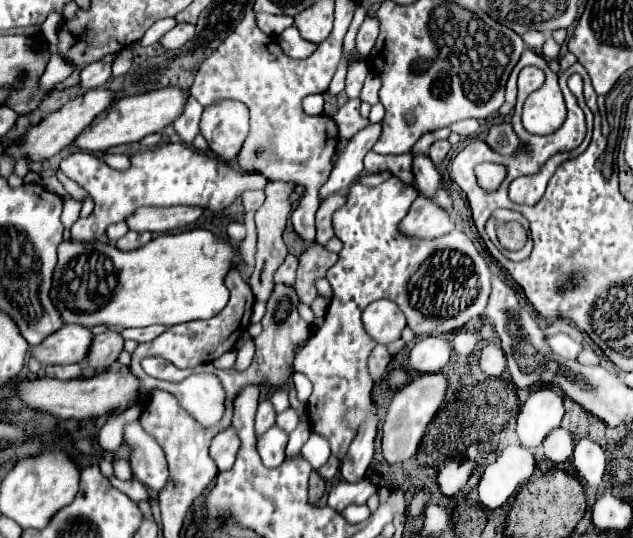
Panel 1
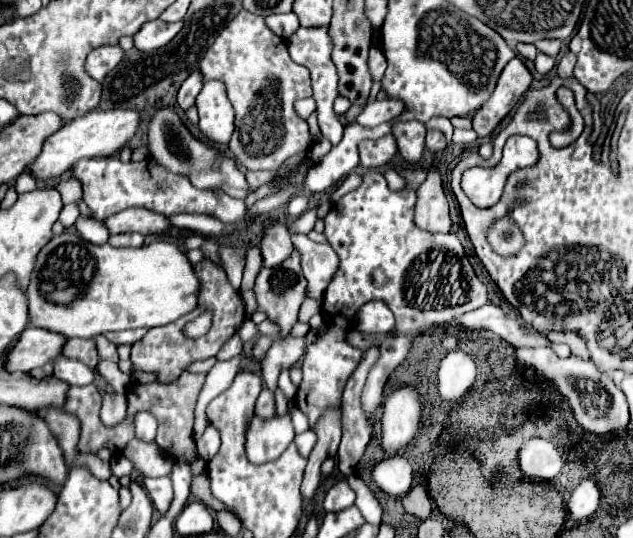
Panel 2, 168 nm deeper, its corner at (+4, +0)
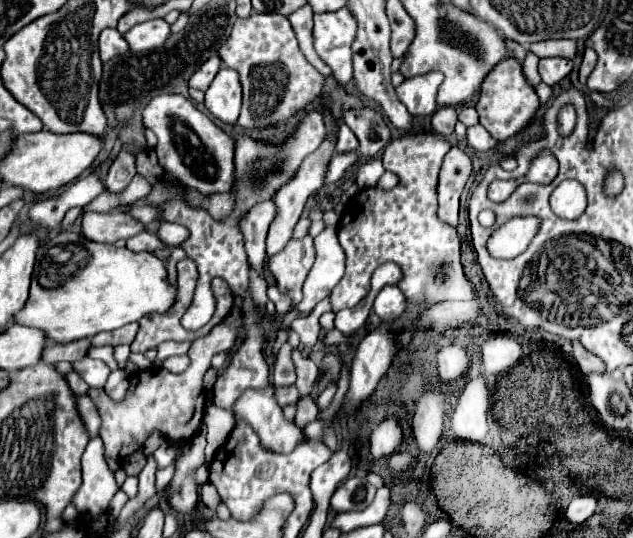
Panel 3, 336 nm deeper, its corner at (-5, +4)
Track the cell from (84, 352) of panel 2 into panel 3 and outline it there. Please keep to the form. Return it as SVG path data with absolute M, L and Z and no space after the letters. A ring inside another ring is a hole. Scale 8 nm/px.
M78 339L74 343L46 343L42 351L42 363L58 363L58 361L78 361L86 357L86 351L90 349L88 339Z

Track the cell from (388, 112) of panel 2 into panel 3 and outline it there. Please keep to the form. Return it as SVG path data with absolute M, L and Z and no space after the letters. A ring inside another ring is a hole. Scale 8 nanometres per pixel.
M428 71L424 75L404 79L396 87L396 93L412 115L432 115L436 111L436 91L442 79L444 75L440 71Z

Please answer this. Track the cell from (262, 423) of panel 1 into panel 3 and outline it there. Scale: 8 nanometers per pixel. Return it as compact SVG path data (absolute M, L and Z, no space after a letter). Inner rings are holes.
M290 385L290 387L278 387L276 389L276 399L278 399L280 407L292 405L292 403L296 403L300 399L300 393L298 393L298 389L294 385Z

